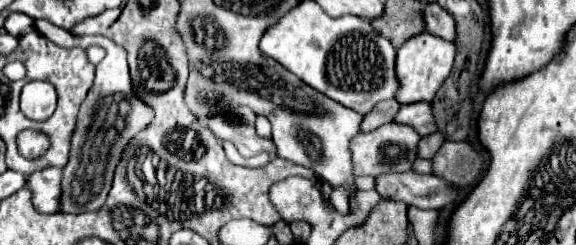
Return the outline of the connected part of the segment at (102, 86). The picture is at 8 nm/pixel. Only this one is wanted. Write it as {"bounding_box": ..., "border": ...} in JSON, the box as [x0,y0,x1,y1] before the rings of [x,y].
{"bounding_box":[59,36,151,214],"border":[[[93,36],[93,44],[107,46],[107,56],[95,68],[95,82],[79,108],[71,136],[69,160],[63,168],[59,200],[59,212],[65,214],[95,212],[103,206],[123,148],[139,130],[145,128],[151,116],[149,108],[139,102],[131,90],[127,52],[105,36]]]}

